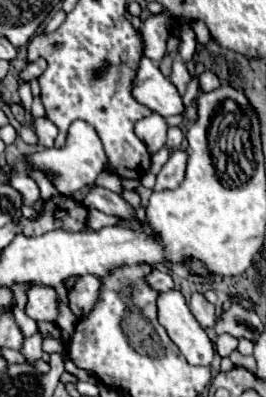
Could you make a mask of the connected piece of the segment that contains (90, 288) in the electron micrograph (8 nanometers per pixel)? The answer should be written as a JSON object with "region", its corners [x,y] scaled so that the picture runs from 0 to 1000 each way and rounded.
{"region":[[[316,693],[308,733],[278,733],[278,743],[256,743],[263,778],[293,804],[323,798],[346,783],[346,773],[376,753],[376,728],[383,728],[383,703],[353,698],[353,693]]]}

